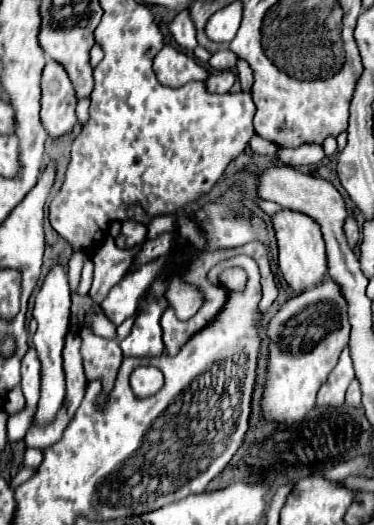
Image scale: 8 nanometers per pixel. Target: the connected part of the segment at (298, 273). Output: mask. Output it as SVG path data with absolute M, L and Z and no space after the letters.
M283 210L273 216L273 226L277 232L277 244L279 244L279 268L289 288L293 292L303 292L311 286L321 284L327 272L327 256L325 256L325 242L321 238L319 224L311 220L307 214Z

